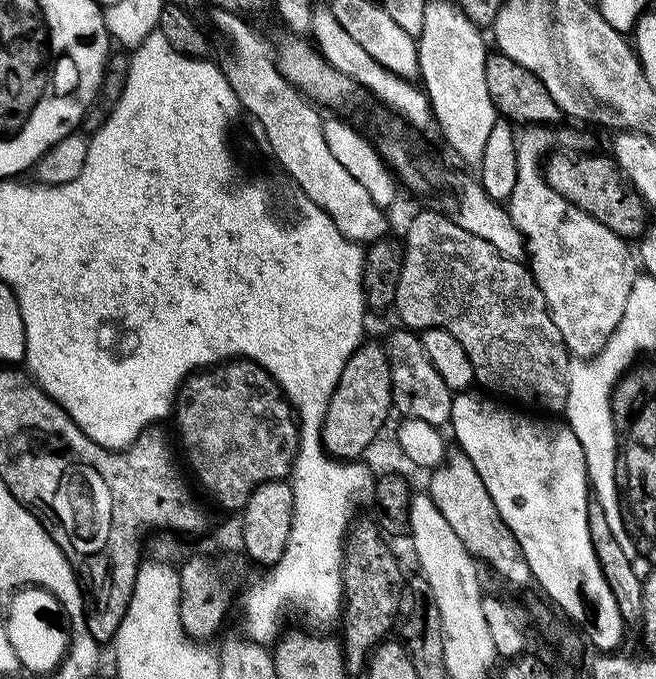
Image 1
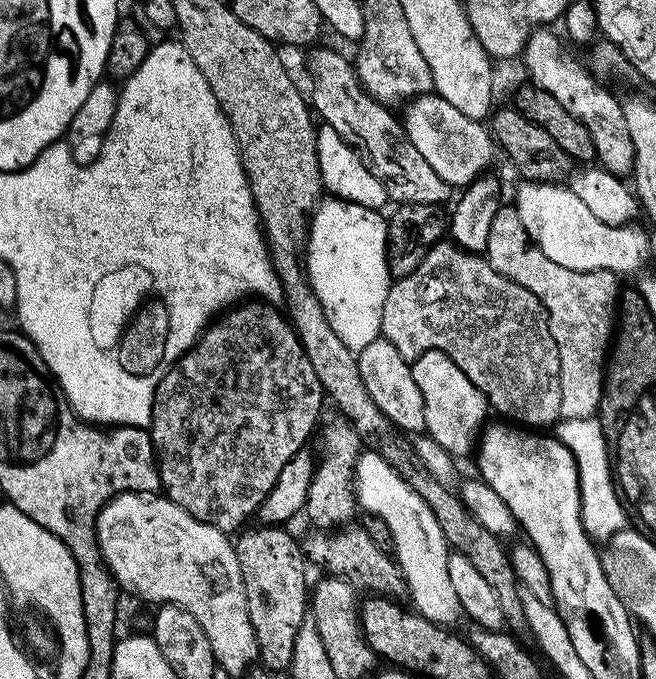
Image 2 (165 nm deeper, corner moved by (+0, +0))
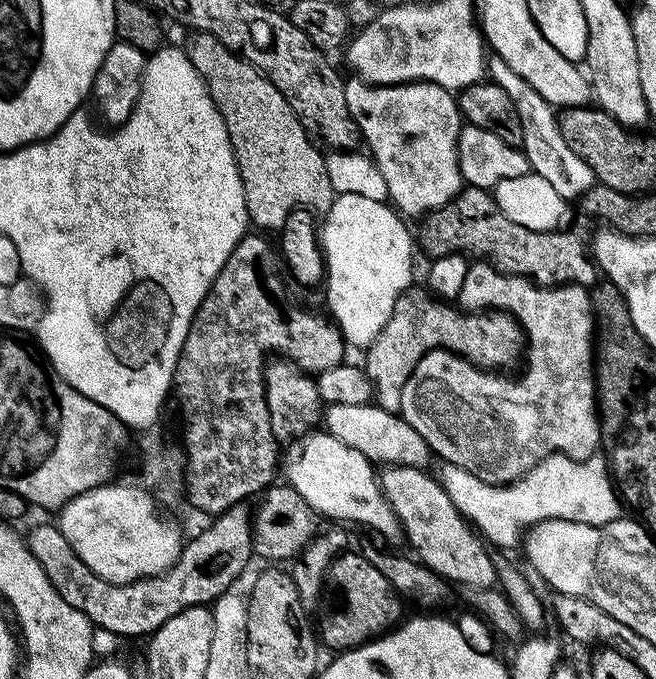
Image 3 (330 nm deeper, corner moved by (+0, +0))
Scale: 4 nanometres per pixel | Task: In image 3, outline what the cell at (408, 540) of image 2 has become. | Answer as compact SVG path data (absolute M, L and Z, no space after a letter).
M316 430L305 435L300 444L300 452L292 456L292 461L288 464L287 483L309 504L312 509L321 517L337 516L340 520L357 520L362 526L373 527L380 530L389 542L399 541L402 536L400 519L392 512L384 492L380 489L380 481L374 475L374 465L371 460L367 460L358 450L338 442L327 430Z

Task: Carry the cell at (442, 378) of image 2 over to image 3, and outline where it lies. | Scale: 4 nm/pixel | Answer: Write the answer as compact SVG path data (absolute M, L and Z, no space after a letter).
M472 262L468 266L469 281L492 280L492 304L496 310L507 310L511 315L520 321L520 327L526 333L526 359L523 361L524 380L507 380L507 375L497 374L492 370L485 370L476 364L471 364L463 356L458 356L447 348L436 348L433 352L420 359L418 366L406 378L406 386L402 386L402 402L400 403L399 415L403 416L406 423L418 430L418 434L427 442L429 449L441 456L440 460L445 464L453 464L461 467L462 470L474 474L475 478L480 478L487 484L508 485L527 474L528 471L538 462L553 452L560 452L568 455L570 459L584 460L597 455L602 444L600 434L600 417L598 415L598 397L596 394L596 378L594 375L594 321L592 319L592 298L589 289L583 284L558 284L555 286L541 286L533 284L531 280L524 279L523 276L508 276L493 268L487 262Z

